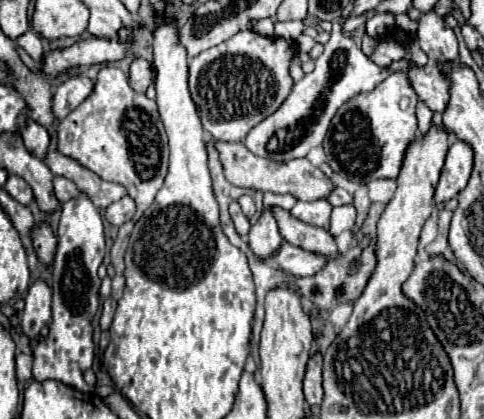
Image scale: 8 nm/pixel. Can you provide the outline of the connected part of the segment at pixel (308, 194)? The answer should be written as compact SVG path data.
M215 142L215 148L219 152L219 160L225 170L225 178L233 186L251 188L251 190L263 190L273 194L291 194L297 200L317 200L325 198L333 190L333 182L315 168L307 158L295 158L287 162L275 162L269 158L259 158L253 152L245 148L245 144L231 144L231 142Z

